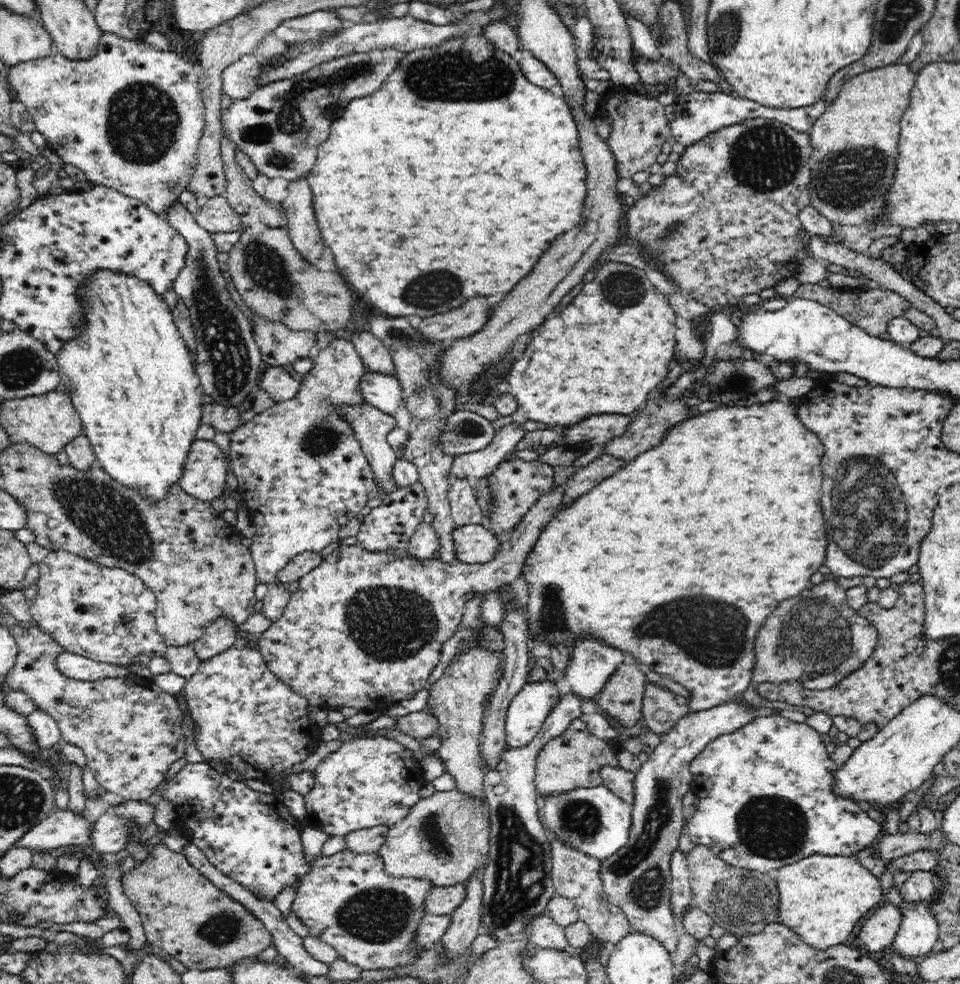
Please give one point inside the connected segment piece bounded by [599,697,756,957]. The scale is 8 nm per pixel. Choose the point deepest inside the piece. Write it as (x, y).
(637, 878)

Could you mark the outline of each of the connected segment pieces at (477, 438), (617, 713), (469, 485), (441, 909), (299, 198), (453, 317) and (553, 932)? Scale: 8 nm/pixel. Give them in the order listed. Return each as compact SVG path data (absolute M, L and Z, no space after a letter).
M472 411L453 412L446 422L448 428L441 436L441 448L452 456L485 449L495 436L490 421Z
M627 659L596 696L602 713L608 714L624 728L630 728L643 719L643 696L648 684L643 670L635 659Z
M456 477L451 481L449 501L451 515L457 526L483 524L482 510L476 503L474 483L466 477Z
M460 881L453 885L438 885L430 890L426 896L425 911L435 916L446 916L452 914L460 906L462 900L466 899L466 882Z
M296 178L288 184L288 196L281 202L285 211L289 237L302 257L315 266L322 254L320 230L312 208L312 190L307 178Z
M478 296L468 300L464 306L456 308L454 312L422 318L418 329L426 339L452 341L467 338L482 330L490 319L492 306L488 306L486 296Z
M548 915L535 917L526 928L529 944L540 948L554 950L569 950L568 939L563 926L553 922Z

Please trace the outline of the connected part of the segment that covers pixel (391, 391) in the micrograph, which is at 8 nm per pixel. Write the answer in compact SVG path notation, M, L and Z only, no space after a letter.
M368 370L360 382L360 391L364 402L389 415L398 412L404 403L401 382L394 375Z

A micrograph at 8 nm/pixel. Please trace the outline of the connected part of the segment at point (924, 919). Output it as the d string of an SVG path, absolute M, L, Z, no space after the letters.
M894 884L884 899L885 902L900 907L903 912L900 928L888 947L904 958L931 954L934 951L939 930L938 923L934 919L934 912L930 912L927 901L904 902L898 887Z

